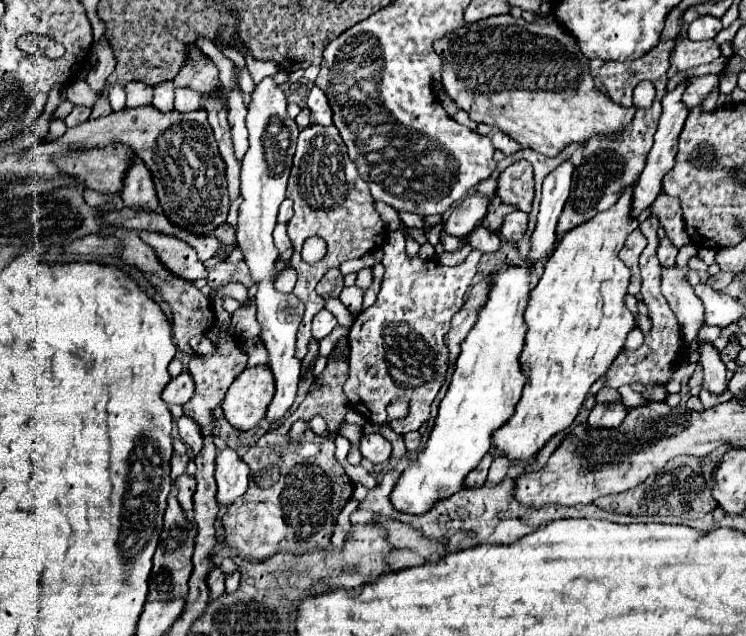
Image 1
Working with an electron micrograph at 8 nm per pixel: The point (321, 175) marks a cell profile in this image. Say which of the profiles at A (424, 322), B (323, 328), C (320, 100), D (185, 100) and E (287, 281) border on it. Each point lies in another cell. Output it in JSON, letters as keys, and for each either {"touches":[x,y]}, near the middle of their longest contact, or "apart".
{"A":{"touches":[384,239]},"B":{"touches":[312,319]},"C":{"touches":[321,125]},"D":"apart","E":{"touches":[296,277]}}

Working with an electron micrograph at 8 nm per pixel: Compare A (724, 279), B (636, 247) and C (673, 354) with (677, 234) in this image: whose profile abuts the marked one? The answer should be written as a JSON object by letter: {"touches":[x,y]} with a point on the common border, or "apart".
{"A":"apart","B":"apart","C":{"touches":[657,219]}}

